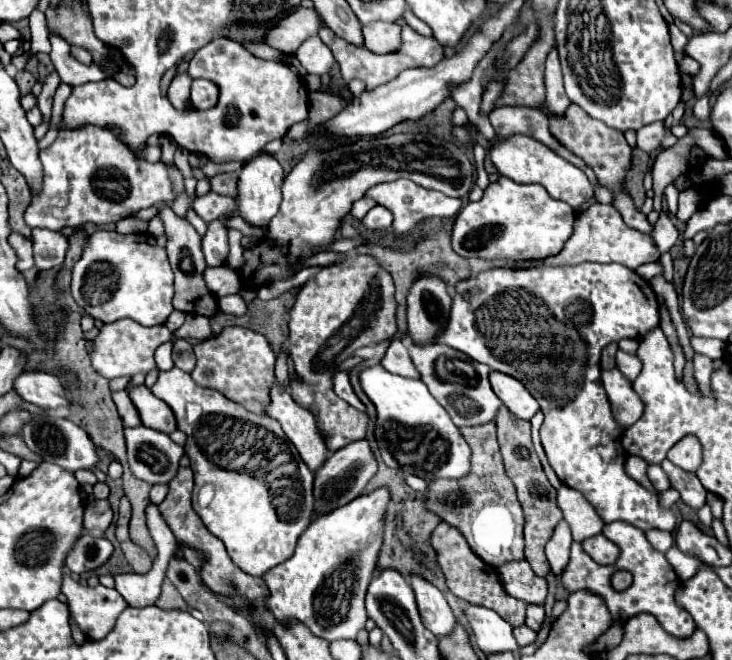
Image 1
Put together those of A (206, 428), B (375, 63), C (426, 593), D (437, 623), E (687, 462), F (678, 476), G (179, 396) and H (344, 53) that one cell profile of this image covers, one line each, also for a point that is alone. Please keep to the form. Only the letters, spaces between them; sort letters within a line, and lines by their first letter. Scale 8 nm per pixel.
A G
B H
C D
E
F

